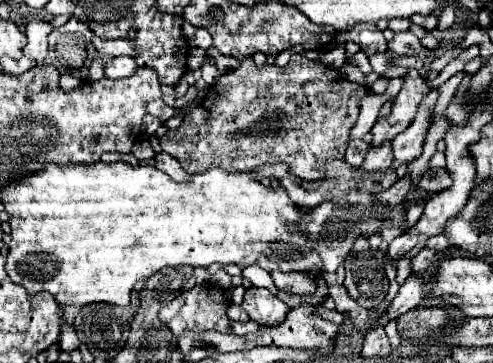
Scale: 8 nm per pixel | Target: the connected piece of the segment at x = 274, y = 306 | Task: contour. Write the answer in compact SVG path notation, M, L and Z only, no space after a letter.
M251 286L245 292L241 308L249 314L251 320L255 320L261 326L283 324L289 312L289 306L281 302L277 296L273 296L267 288L255 288L255 286Z

